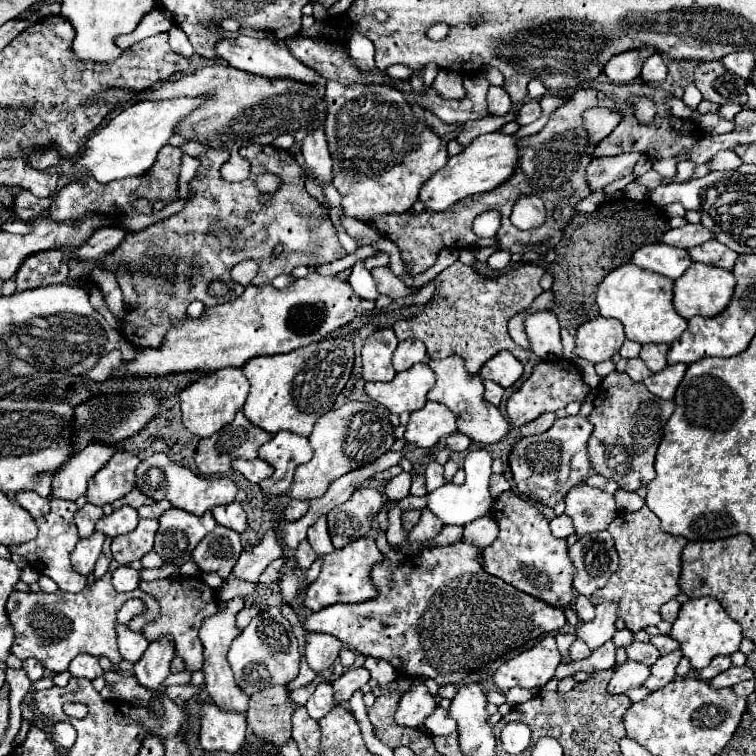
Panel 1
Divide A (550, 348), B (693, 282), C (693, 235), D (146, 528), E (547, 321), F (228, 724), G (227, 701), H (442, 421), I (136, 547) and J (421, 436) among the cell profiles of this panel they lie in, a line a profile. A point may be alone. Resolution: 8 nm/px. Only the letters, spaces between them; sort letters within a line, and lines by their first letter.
A E
B
C
D I
F
G
H J

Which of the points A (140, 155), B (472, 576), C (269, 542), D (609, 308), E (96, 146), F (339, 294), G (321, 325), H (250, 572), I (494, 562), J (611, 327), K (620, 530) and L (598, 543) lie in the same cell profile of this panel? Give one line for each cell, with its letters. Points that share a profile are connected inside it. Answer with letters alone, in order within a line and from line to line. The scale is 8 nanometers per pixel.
A E
B
C H
D
F G
I
J
K
L

